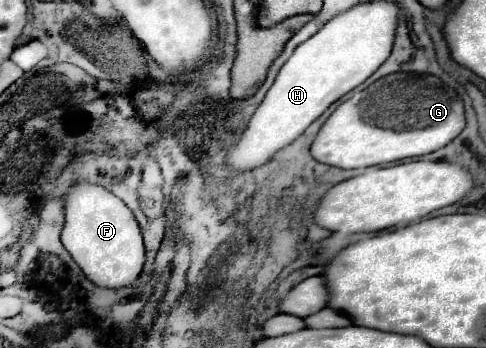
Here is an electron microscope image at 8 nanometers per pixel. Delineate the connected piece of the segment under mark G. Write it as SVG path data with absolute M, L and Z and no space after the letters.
M392 73L340 103L320 127L310 153L318 163L338 169L372 167L442 149L460 135L464 125L462 99L438 77Z

